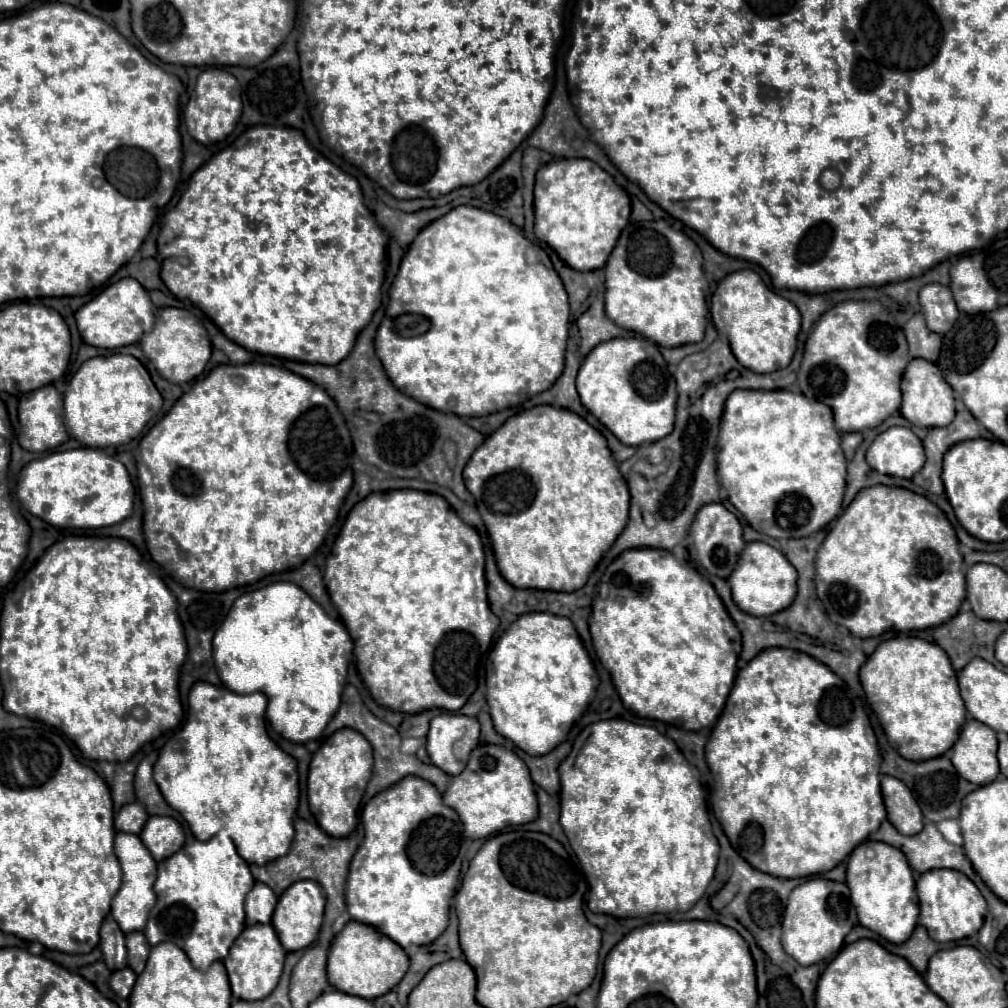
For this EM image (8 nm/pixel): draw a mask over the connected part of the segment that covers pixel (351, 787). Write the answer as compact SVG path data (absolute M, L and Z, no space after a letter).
M338 729L314 753L308 773L308 803L318 825L334 837L348 835L358 821L364 789L372 775L372 747L356 729Z

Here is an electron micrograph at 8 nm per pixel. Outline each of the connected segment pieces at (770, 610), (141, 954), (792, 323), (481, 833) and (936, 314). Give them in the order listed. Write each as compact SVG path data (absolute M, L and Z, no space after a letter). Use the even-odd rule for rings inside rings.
M746 543L732 575L728 577L734 603L748 615L766 617L786 609L796 595L796 569L774 547L766 543Z
M134 931L126 935L126 949L128 949L128 967L134 973L142 973L148 953L150 953L150 943L146 941L142 931Z
M752 269L734 271L724 277L710 299L712 321L728 335L734 357L756 373L774 373L790 365L800 331L800 312L794 303L772 293Z
M478 745L472 751L466 769L452 777L452 783L444 793L444 803L458 813L463 825L463 837L470 839L484 839L501 832L508 825L530 823L538 815L538 803L528 767L514 751L500 745Z
M930 283L920 289L918 297L928 329L940 335L950 331L950 327L958 319L958 309L950 295L950 289L940 283Z

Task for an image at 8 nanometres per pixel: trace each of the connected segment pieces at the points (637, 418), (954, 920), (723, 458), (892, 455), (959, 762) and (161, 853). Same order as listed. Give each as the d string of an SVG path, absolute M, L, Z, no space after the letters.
M616 337L596 345L578 371L576 387L582 405L624 445L654 443L674 429L676 383L658 345L646 337Z
M934 869L920 875L916 881L920 914L918 924L926 927L928 935L938 943L958 941L974 935L986 917L986 899L980 895L978 887L960 871L950 869Z
M736 389L726 399L716 449L720 485L756 531L774 539L800 539L820 531L840 513L846 457L826 403L786 389Z
M890 427L876 435L866 451L866 461L878 473L912 479L924 467L922 441L906 427Z
M968 719L952 747L954 769L974 785L986 785L1000 773L996 759L996 733L976 719Z
M150 817L140 833L144 847L152 853L154 861L168 859L184 845L182 825L172 817Z

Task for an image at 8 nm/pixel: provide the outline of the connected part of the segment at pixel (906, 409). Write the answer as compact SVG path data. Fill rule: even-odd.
M912 359L902 377L902 415L918 427L946 427L954 419L954 391L940 369L926 359Z

